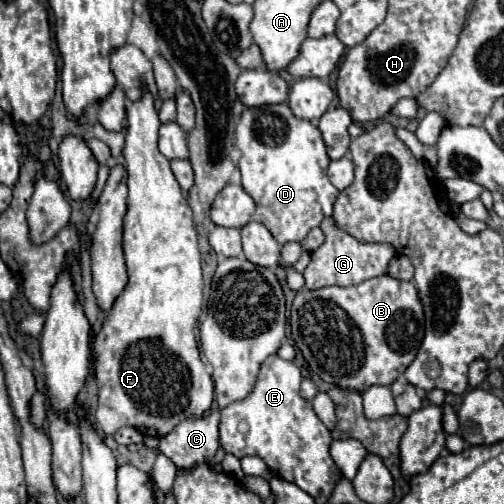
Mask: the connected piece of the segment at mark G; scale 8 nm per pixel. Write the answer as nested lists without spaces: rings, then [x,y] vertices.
[[[326,217],[320,225],[324,231],[324,243],[312,251],[312,259],[308,267],[304,269],[304,279],[306,279],[306,289],[322,289],[330,285],[358,285],[360,281],[372,279],[372,277],[382,277],[388,273],[388,263],[396,255],[390,245],[382,243],[360,243],[352,235],[344,233],[332,217]]]

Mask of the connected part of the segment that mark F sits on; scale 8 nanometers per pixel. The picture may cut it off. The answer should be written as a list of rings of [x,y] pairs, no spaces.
[[[144,89],[142,97],[134,103],[130,103],[130,107],[126,109],[126,121],[128,121],[128,129],[126,129],[126,143],[124,143],[124,159],[126,165],[124,169],[128,171],[128,211],[124,215],[124,257],[126,257],[126,267],[128,267],[128,285],[126,289],[120,293],[120,297],[116,299],[112,311],[108,313],[106,321],[102,323],[102,331],[98,333],[96,341],[94,341],[94,357],[96,357],[96,383],[98,383],[98,411],[96,411],[96,421],[102,427],[102,431],[106,435],[114,435],[118,429],[122,427],[136,427],[142,435],[152,435],[152,437],[162,437],[166,433],[170,433],[182,419],[186,419],[188,415],[204,415],[214,399],[214,383],[202,363],[200,357],[200,349],[196,343],[196,335],[194,335],[194,327],[196,321],[202,313],[205,299],[203,294],[204,281],[202,281],[202,267],[200,267],[200,251],[198,251],[198,235],[196,229],[192,225],[192,209],[188,207],[186,197],[182,195],[178,181],[174,179],[174,173],[170,169],[170,161],[158,151],[158,129],[160,129],[160,119],[158,119],[158,111],[154,107],[154,95]]]

